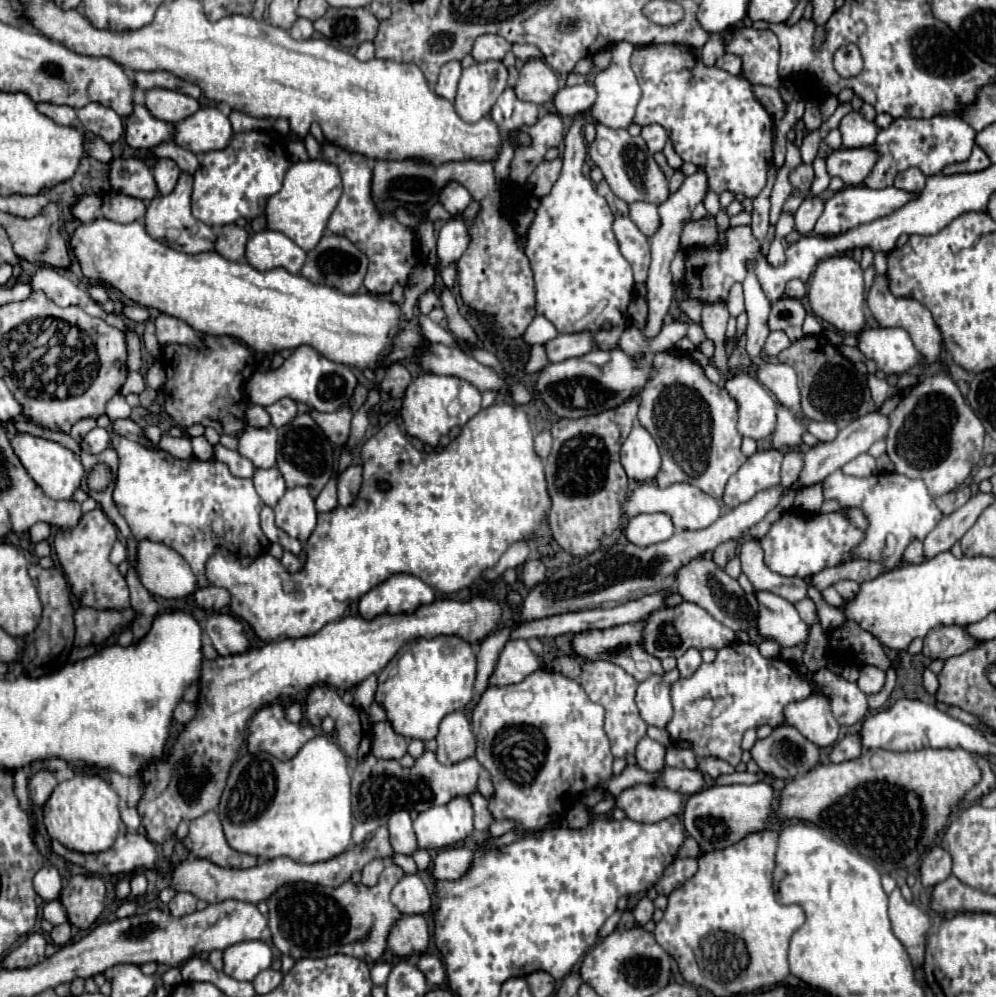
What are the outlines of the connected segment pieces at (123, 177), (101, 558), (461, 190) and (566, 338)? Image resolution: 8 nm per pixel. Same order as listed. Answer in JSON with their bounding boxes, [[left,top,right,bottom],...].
[[109,158,159,201],[55,507,129,609],[439,181,471,213],[543,333,595,363]]

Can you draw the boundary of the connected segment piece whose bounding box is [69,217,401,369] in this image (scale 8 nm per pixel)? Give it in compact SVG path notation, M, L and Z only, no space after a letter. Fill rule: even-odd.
M99 217L91 223L79 225L73 231L69 245L87 279L109 283L137 305L153 307L165 315L177 317L189 323L201 335L235 337L257 353L273 353L281 349L295 349L299 345L311 345L331 361L349 363L351 367L359 369L375 367L381 349L389 343L389 331L399 323L401 315L399 305L387 299L375 297L371 293L343 295L333 287L315 285L301 275L287 273L281 267L259 273L245 261L229 261L215 251L197 255L179 253L169 245L151 239L139 221L121 225Z

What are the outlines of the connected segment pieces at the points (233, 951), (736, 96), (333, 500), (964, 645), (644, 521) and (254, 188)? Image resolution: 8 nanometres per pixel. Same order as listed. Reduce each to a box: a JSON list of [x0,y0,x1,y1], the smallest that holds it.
[[223,941,271,981],[631,43,773,197],[317,475,337,513],[923,627,979,659],[625,513,673,547],[191,131,289,227]]

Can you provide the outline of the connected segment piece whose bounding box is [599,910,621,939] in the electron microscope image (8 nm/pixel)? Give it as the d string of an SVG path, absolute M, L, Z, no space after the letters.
M617 910L607 921L599 931L599 938L604 939L611 934L616 928L621 919L621 911Z

